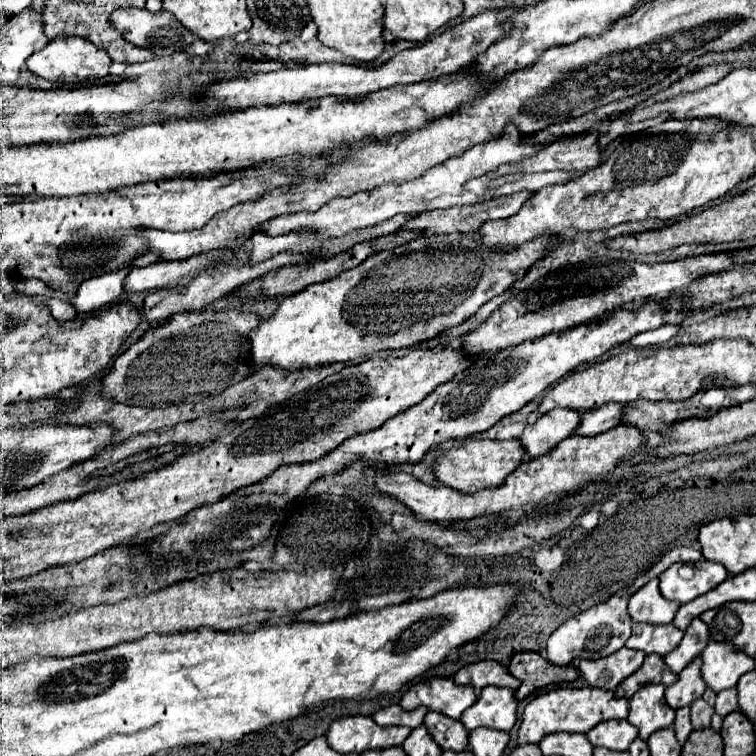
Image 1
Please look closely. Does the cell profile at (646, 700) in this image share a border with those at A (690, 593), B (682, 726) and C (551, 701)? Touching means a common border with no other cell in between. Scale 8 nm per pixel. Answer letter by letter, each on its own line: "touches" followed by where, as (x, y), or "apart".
A: apart
B: touches (674, 717)
C: touches (628, 709)

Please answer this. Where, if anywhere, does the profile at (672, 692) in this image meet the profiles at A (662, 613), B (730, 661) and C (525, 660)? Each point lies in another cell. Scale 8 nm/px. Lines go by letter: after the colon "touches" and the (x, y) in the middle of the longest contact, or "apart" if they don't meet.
A: apart
B: touches (701, 674)
C: apart

